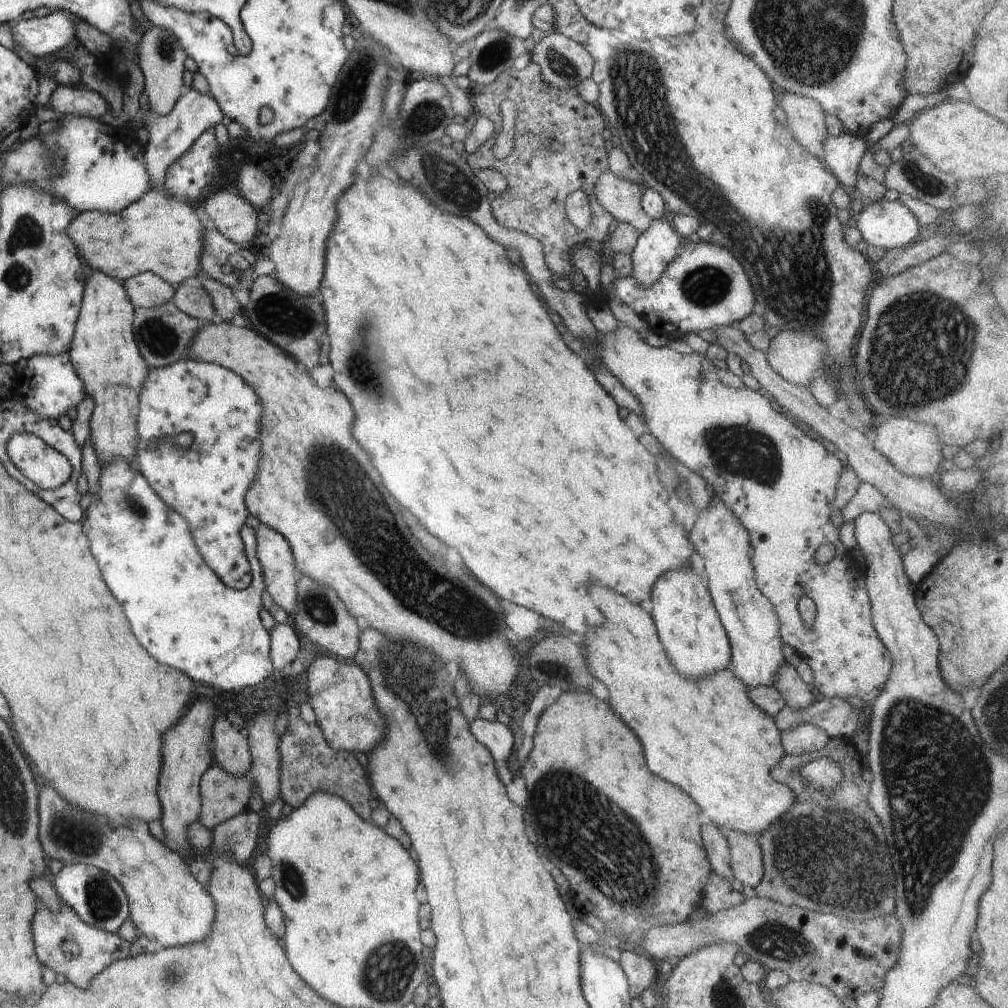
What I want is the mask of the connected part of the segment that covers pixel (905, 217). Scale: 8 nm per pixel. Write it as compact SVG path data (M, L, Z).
M878 200L872 205L862 209L858 216L852 220L857 229L863 234L863 239L872 246L878 246L881 250L899 249L920 239L920 224L918 219L899 200Z

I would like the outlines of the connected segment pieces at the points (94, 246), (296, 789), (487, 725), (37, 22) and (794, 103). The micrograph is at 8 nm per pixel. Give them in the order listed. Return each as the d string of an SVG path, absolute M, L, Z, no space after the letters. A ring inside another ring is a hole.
M160 190L147 192L138 202L115 215L108 215L100 211L84 211L78 213L67 228L67 235L76 245L77 255L81 262L86 262L94 271L100 271L120 282L146 271L170 283L175 289L182 280L198 276L201 268L201 252L203 247L203 230L196 211L184 200L169 198Z
M291 707L287 712L288 726L277 744L282 800L295 809L315 791L326 791L343 798L362 820L372 823L370 800L373 797L366 769L351 752L333 749L317 723L308 724L300 717L299 708Z
M476 717L469 723L472 736L479 740L493 756L494 760L506 761L511 753L514 737L509 726L494 719L489 721Z
M54 10L45 17L18 22L12 28L13 38L34 56L49 55L78 40L76 23L79 19L77 14L70 11Z
M784 91L780 104L786 113L786 126L796 142L812 156L822 159L823 140L829 135L824 122L827 112L815 100L788 91Z

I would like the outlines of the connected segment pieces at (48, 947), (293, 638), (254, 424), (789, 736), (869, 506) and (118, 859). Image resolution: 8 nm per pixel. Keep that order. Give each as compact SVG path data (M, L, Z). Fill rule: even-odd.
M61 900L61 908L53 913L44 903L36 902L36 912L32 919L32 934L35 944L35 953L43 966L62 974L81 989L90 988L92 981L117 960L126 960L130 957L131 943L121 938L120 935L104 932L86 924L79 916ZM66 940L71 940L78 946L78 955L70 960L62 952L61 945Z
M278 623L269 632L271 638L271 663L274 670L282 672L300 657L300 642L290 624Z
M186 357L165 367L150 368L139 394L139 449L136 453L138 470L163 502L174 508L174 512L178 512L189 524L200 554L216 576L226 586L239 591L250 586L252 580L240 529L249 514L244 494L258 466L258 424L262 406L254 389L241 376L223 366L194 360ZM182 432L190 432L200 450L166 450L174 436Z
M808 723L781 732L781 743L785 754L796 756L824 748L829 738L828 733L822 728Z
M861 482L857 493L849 500L842 510L845 523L853 521L865 511L880 513L884 508L894 507L893 504L875 486L868 482Z
M42 784L40 788L38 814L42 816L42 830L38 832L38 840L40 844L44 842L42 847L46 859L60 860L64 865L92 865L111 874L126 893L137 934L144 934L150 942L161 942L163 947L185 945L209 937L215 915L215 902L206 888L192 876L187 862L157 839L143 820L132 819L121 827L113 828L110 819L104 815L84 812L80 808L74 808L70 802L66 804L66 800L62 800L62 796L54 788L50 788L50 784Z

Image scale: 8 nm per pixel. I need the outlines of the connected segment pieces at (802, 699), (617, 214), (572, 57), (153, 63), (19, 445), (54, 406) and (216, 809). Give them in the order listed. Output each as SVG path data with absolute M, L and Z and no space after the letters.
M788 662L779 668L773 686L782 693L785 704L793 709L803 709L818 698L813 687L805 683L794 666Z
M609 168L595 184L598 202L619 222L632 225L641 235L654 222L641 205L641 188L632 181L614 176Z
M556 30L543 35L540 43L535 44L530 56L532 61L539 64L541 75L545 82L555 88L574 89L582 80L590 79L593 75L592 56L586 52L586 49L581 44L570 40L570 38Z
M154 27L141 36L137 46L138 64L144 74L145 89L148 94L150 109L161 115L170 114L176 101L184 94L188 87L184 85L182 74L184 60L187 54L182 50L177 38L168 32L162 32L160 27Z
M22 429L7 440L7 451L18 470L42 489L57 489L71 477L71 462L32 430Z
M69 353L59 355L40 355L28 359L26 368L17 369L12 390L13 398L24 407L31 408L37 417L56 419L84 400L84 383L78 378Z
M213 763L202 775L199 784L202 806L197 816L198 822L212 830L229 818L249 810L253 788L249 776L231 775Z

